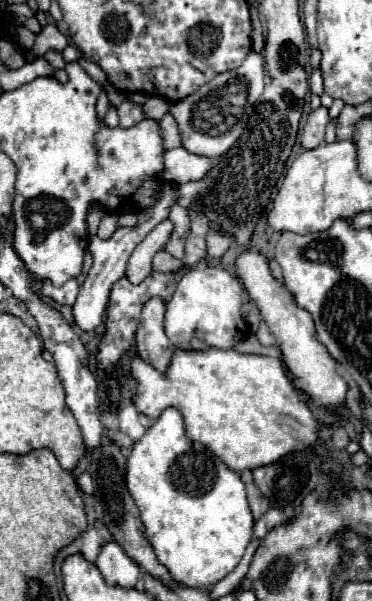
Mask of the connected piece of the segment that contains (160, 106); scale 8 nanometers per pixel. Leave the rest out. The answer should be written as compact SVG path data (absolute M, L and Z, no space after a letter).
M149 96L149 100L143 104L143 114L145 114L145 118L159 122L159 120L167 114L169 106L171 106L171 104L169 104L167 100L157 98L157 96Z

